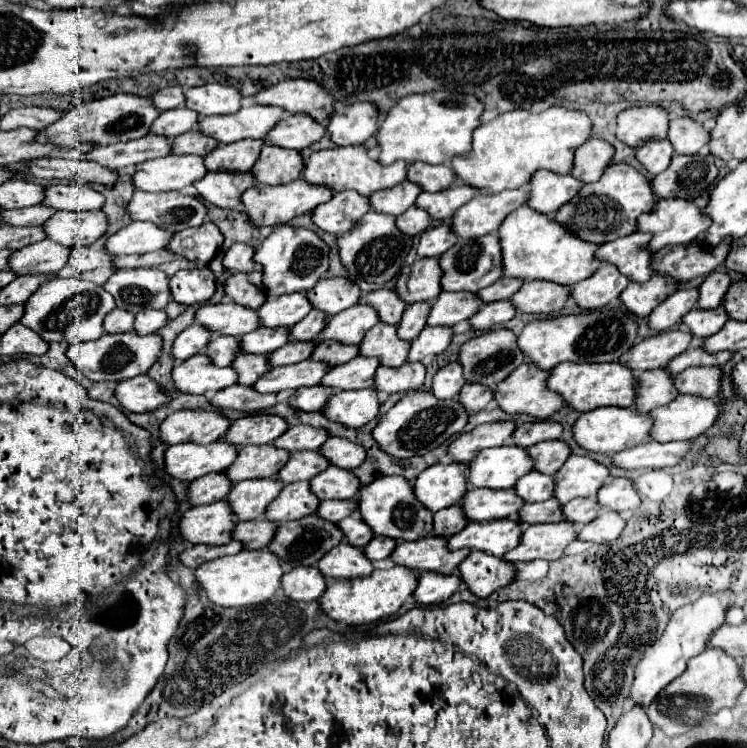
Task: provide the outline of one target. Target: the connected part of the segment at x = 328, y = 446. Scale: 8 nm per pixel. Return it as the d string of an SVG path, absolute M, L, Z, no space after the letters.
M327 438L321 446L321 456L325 456L331 464L337 464L343 470L353 470L357 464L365 460L365 450L357 448L357 444L341 438Z

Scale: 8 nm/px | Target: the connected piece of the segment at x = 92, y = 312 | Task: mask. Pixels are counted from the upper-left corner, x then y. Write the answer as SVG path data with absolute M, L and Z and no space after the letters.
M53 278L43 282L33 296L27 298L23 304L25 312L19 322L35 330L47 342L87 342L105 334L101 330L101 320L105 318L105 312L113 310L113 306L113 296L109 296L103 286L81 278Z

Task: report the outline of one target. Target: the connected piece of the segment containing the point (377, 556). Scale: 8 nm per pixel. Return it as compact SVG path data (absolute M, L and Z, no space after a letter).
M373 536L369 540L367 546L363 546L363 552L369 560L381 560L381 558L389 558L391 552L393 552L393 546L395 542L385 538L385 536Z

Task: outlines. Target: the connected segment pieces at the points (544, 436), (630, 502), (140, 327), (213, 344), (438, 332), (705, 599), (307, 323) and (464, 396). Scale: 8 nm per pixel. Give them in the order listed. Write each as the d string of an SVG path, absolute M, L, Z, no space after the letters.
M535 420L535 422L527 422L517 426L517 430L511 436L511 442L521 446L521 448L529 448L537 442L543 440L557 440L563 432L563 426L551 420Z
M613 478L609 484L601 486L601 490L597 492L597 502L619 514L641 504L637 490L633 488L633 482L627 478Z
M145 310L135 316L133 328L137 334L153 334L167 324L167 314L163 310Z
M217 336L207 344L207 356L217 366L229 366L237 354L237 340L233 336Z
M425 326L421 334L411 342L407 360L421 362L427 356L441 354L449 346L451 336L453 336L453 330L447 326Z
M721 590L715 594L701 596L697 602L681 606L669 620L663 636L645 650L641 662L635 666L635 680L631 686L631 698L647 708L655 696L677 676L681 676L687 670L689 658L701 654L711 640L711 634L725 624L725 614L731 606L731 590Z
M311 310L289 330L289 338L297 342L309 342L317 332L321 332L321 328L325 328L325 314L321 310Z
M465 384L459 392L459 402L467 412L481 412L493 398L491 388L481 388L481 384Z

